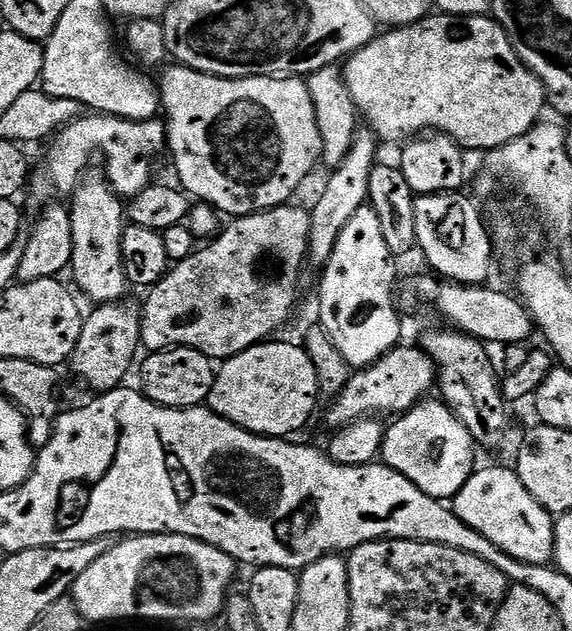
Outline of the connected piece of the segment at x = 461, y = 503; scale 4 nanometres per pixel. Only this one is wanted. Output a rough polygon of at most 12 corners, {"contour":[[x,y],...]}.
{"contour":[[477,469],[450,505],[514,560],[549,565],[556,523],[515,469]]}

